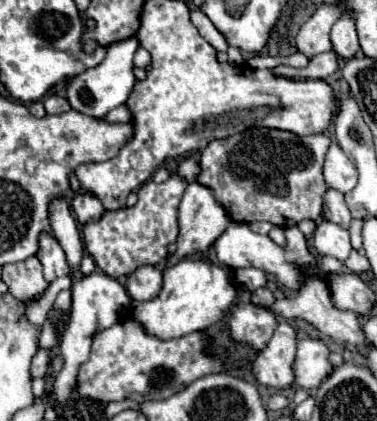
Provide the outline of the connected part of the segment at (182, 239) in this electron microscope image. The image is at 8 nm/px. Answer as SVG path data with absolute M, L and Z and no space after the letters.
M185 159L177 169L177 175L185 177L189 183L185 189L185 195L181 199L181 205L179 205L179 237L177 237L177 253L173 255L177 261L191 257L195 253L203 253L209 247L213 247L213 243L221 237L221 233L231 223L229 215L225 215L225 209L213 199L213 191L209 191L207 187L201 187L195 181L199 171L201 171L199 163L193 159Z

